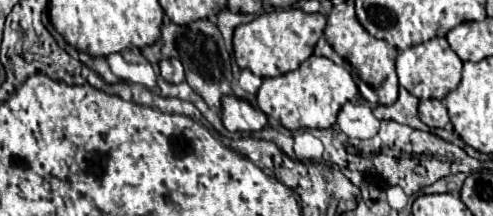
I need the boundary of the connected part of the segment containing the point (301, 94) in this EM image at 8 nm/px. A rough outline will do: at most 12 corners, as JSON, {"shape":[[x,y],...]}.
{"shape":[[312,55],[264,79],[258,107],[290,131],[328,129],[358,99],[352,75]]}

